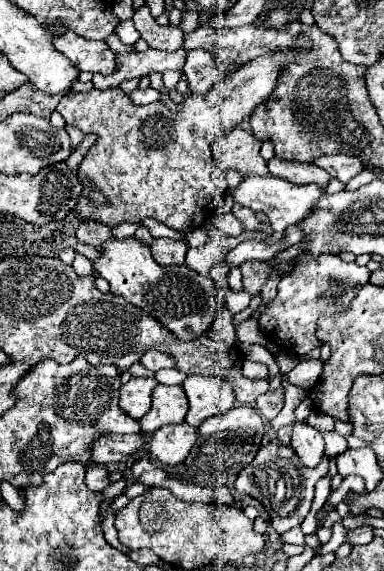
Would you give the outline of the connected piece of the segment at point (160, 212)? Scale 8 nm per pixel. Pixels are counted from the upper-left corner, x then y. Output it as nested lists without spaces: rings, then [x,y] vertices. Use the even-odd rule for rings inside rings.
[[[303,32],[297,34],[293,42],[295,42],[293,50],[275,50],[271,54],[263,54],[251,60],[249,64],[241,66],[235,74],[227,76],[225,82],[211,86],[207,94],[187,94],[185,100],[179,104],[181,110],[177,112],[167,108],[167,104],[161,100],[151,102],[147,106],[135,106],[129,94],[125,94],[121,88],[107,90],[93,88],[91,92],[83,94],[71,92],[69,96],[63,96],[61,102],[57,104],[57,112],[65,118],[65,124],[79,128],[83,134],[97,134],[97,142],[87,150],[81,166],[77,168],[77,178],[83,186],[83,192],[79,194],[75,206],[77,218],[95,220],[109,228],[115,228],[123,222],[137,224],[143,218],[153,218],[177,232],[191,232],[199,226],[205,226],[213,218],[213,214],[217,214],[217,208],[223,202],[223,194],[227,192],[225,172],[217,164],[213,164],[211,146],[219,136],[225,136],[235,126],[247,122],[253,110],[271,98],[273,90],[277,88],[281,70],[287,64],[287,58],[309,54],[313,44],[313,40]],[[93,190],[99,190],[107,198],[107,204],[95,206],[93,200],[89,198]]]

